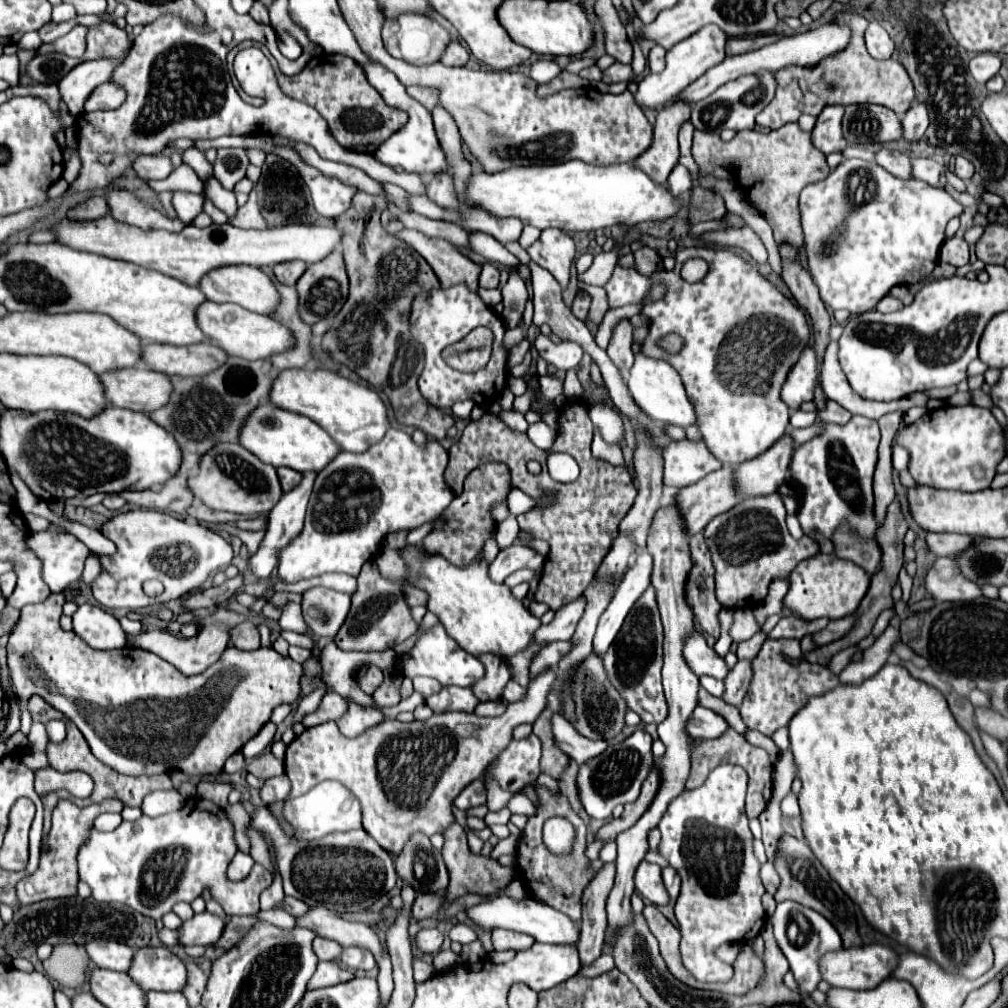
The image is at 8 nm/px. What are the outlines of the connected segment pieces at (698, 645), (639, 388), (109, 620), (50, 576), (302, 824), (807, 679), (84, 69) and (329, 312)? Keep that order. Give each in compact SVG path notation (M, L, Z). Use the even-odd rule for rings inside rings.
M693 629L689 635L683 639L683 657L689 669L701 677L701 675L711 675L717 679L725 679L727 675L727 665L725 661L715 655L715 649L705 643L705 637Z
M635 345L635 363L627 377L627 387L635 399L635 403L655 421L659 423L673 423L679 427L695 425L695 411L685 395L685 387L681 383L679 373L661 359L651 359L643 355L641 345Z
M79 605L73 615L73 631L93 649L109 651L125 647L125 633L119 621L97 605Z
M41 531L29 537L29 547L43 561L43 579L53 593L65 591L79 581L83 561L91 555L85 543L65 531Z
M323 781L315 785L307 795L287 799L283 807L283 819L291 825L295 839L313 841L329 833L359 829L361 827L361 805L359 805L359 799L339 781Z
M767 639L759 655L753 659L751 669L753 677L739 711L747 727L761 731L763 735L773 735L779 727L785 727L791 721L791 717L807 703L809 697L823 695L831 691L835 685L839 685L835 673L827 665L821 665L819 673L819 663L809 663L803 659L799 639ZM785 657L797 659L799 665L789 665Z
M101 59L101 61L83 61L77 67L73 67L61 81L59 81L59 93L61 93L61 101L65 101L67 109L71 111L71 115L79 117L83 113L83 103L87 99L87 95L91 95L91 91L109 81L111 71L115 71L115 67L121 61L117 59Z
M335 249L325 259L311 263L307 267L307 271L299 277L299 281L295 285L297 295L299 295L299 317L307 325L317 323L319 319L333 319L341 311L343 303L347 301L347 287L349 287L349 281L347 281L343 255L339 249Z

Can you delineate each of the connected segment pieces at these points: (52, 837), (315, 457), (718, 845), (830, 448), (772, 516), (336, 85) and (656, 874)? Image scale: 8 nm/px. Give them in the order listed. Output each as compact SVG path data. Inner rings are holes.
M59 799L57 807L53 809L53 825L49 829L49 833L43 837L43 845L41 845L41 861L39 867L33 875L21 879L15 885L15 893L19 903L23 905L31 905L43 899L57 899L57 897L71 897L77 893L77 881L79 881L79 873L77 873L77 853L79 847L83 843L87 843L87 837L91 833L93 821L95 817L99 817L101 813L121 813L125 805L119 799L103 799L101 803L89 805L89 807L77 807L73 805L69 799Z
M261 403L247 415L243 427L239 429L239 445L257 455L263 463L269 463L273 467L289 467L301 473L321 471L339 453L335 441L311 419L299 413L279 409L273 403Z
M719 765L699 789L683 791L683 795L671 801L671 807L659 823L661 831L661 855L671 867L681 875L683 885L675 903L675 917L681 927L681 955L685 967L699 981L727 981L733 971L723 971L721 963L715 963L713 949L727 941L745 941L759 935L765 923L765 909L761 905L761 895L765 887L759 879L761 863L753 857L753 833L749 831L745 815L745 791L747 773L737 765Z
M853 415L847 425L825 425L825 433L795 447L791 475L801 487L799 521L803 531L817 529L831 539L835 527L847 521L863 537L873 537L877 523L873 517L873 471L877 463L879 425L875 419Z
M771 493L765 497L745 499L707 523L703 533L713 555L715 593L723 607L757 607L767 597L771 581L787 579L799 561L819 553L819 545L809 537L799 541L793 539L783 517L783 499L779 493Z
M257 43L257 47L269 57L269 61L275 65L275 73L279 79L279 87L285 95L303 101L319 111L319 115L327 121L331 133L335 135L337 143L345 149L357 151L357 153L375 153L375 141L377 147L387 141L395 131L399 131L408 121L405 111L389 107L383 97L371 87L363 75L363 69L347 57L341 55L327 55L321 53L317 57L311 57L311 61L305 65L305 69L299 75L287 77L279 71L275 59L269 55L267 47ZM313 67L313 69L311 69Z
M641 861L635 873L635 889L641 897L649 899L653 905L667 905L669 895L661 879L661 867Z

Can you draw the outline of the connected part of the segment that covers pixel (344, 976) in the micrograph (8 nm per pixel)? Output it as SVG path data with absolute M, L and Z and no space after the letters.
M319 961L317 971L313 973L313 977L307 983L307 989L319 989L319 987L345 983L345 981L351 981L353 977L355 975L347 969L343 969L337 961Z

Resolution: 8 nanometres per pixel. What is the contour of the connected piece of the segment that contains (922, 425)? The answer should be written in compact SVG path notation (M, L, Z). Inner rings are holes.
M977 405L941 407L929 411L897 433L897 443L909 451L907 471L919 485L957 491L983 491L995 477L997 463L1005 457L1003 431L989 409ZM951 413L963 413L961 419L951 421Z

